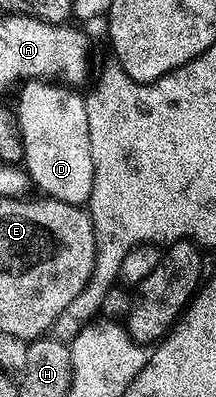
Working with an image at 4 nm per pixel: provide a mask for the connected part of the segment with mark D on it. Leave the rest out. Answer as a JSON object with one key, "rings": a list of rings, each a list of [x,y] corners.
{"rings":[[[26,80],[21,83],[22,91],[18,94],[18,110],[16,109],[16,121],[18,130],[22,133],[22,143],[24,144],[24,169],[29,181],[39,186],[41,193],[47,199],[53,200],[58,204],[67,206],[82,206],[89,203],[90,193],[94,187],[94,169],[92,168],[92,144],[88,140],[88,112],[86,111],[86,100],[81,93],[77,94],[77,89],[71,88],[66,84],[59,84],[54,80]]]}

